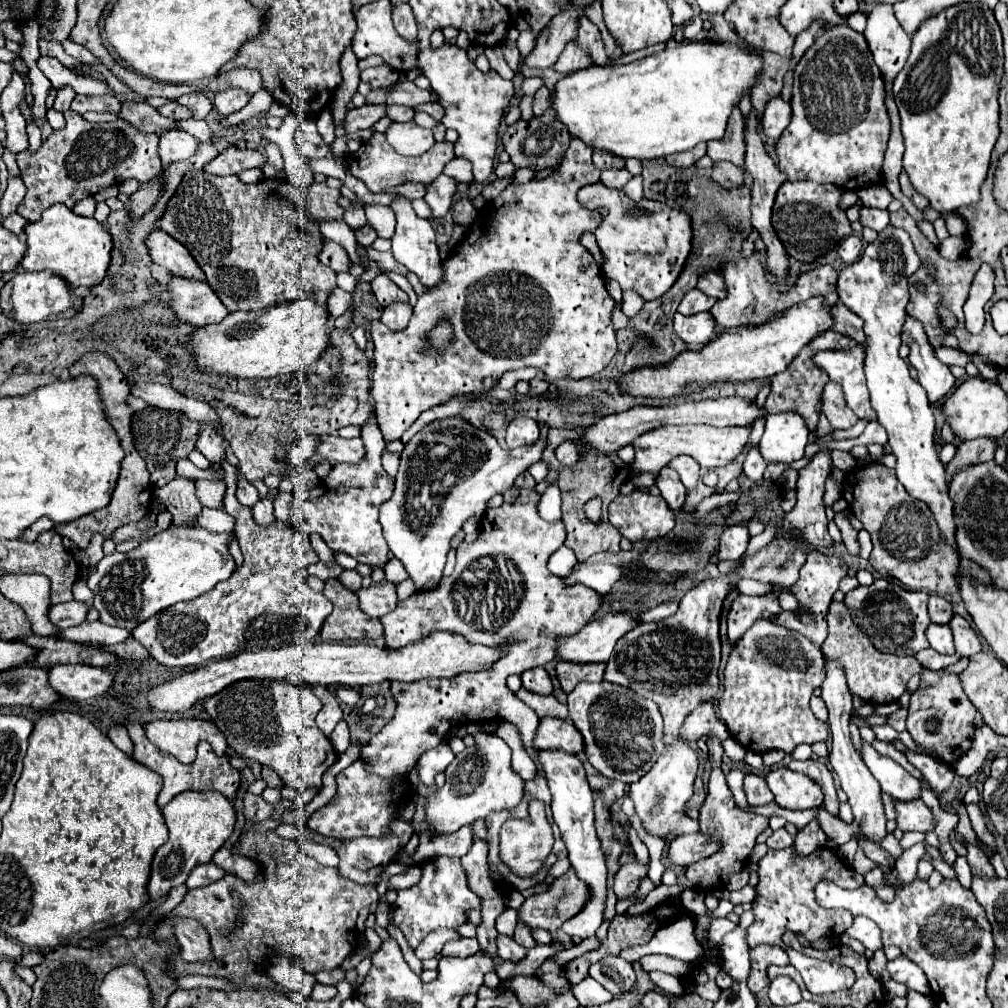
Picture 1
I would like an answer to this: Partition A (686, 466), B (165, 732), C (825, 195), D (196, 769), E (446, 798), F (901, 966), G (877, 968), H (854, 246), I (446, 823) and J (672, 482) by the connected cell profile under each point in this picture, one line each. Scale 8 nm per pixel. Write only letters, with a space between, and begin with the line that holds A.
A
B
C
D
E I
F
G
H
J

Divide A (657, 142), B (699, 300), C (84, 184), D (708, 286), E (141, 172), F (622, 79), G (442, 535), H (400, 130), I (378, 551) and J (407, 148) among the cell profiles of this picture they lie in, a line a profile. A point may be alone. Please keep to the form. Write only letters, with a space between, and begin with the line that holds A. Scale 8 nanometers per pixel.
A F
B
C E
D
G
H J
I

